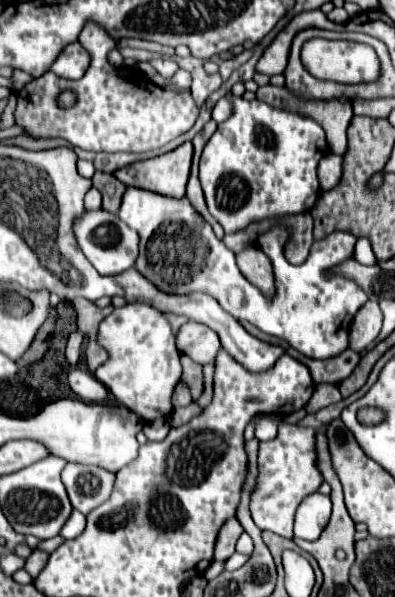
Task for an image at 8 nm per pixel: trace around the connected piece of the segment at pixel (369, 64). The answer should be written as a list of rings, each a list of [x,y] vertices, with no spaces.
[[[311,39],[301,50],[304,67],[319,79],[331,79],[341,83],[363,83],[375,81],[379,75],[379,59],[369,45],[353,43],[353,41],[327,41],[327,39]]]

